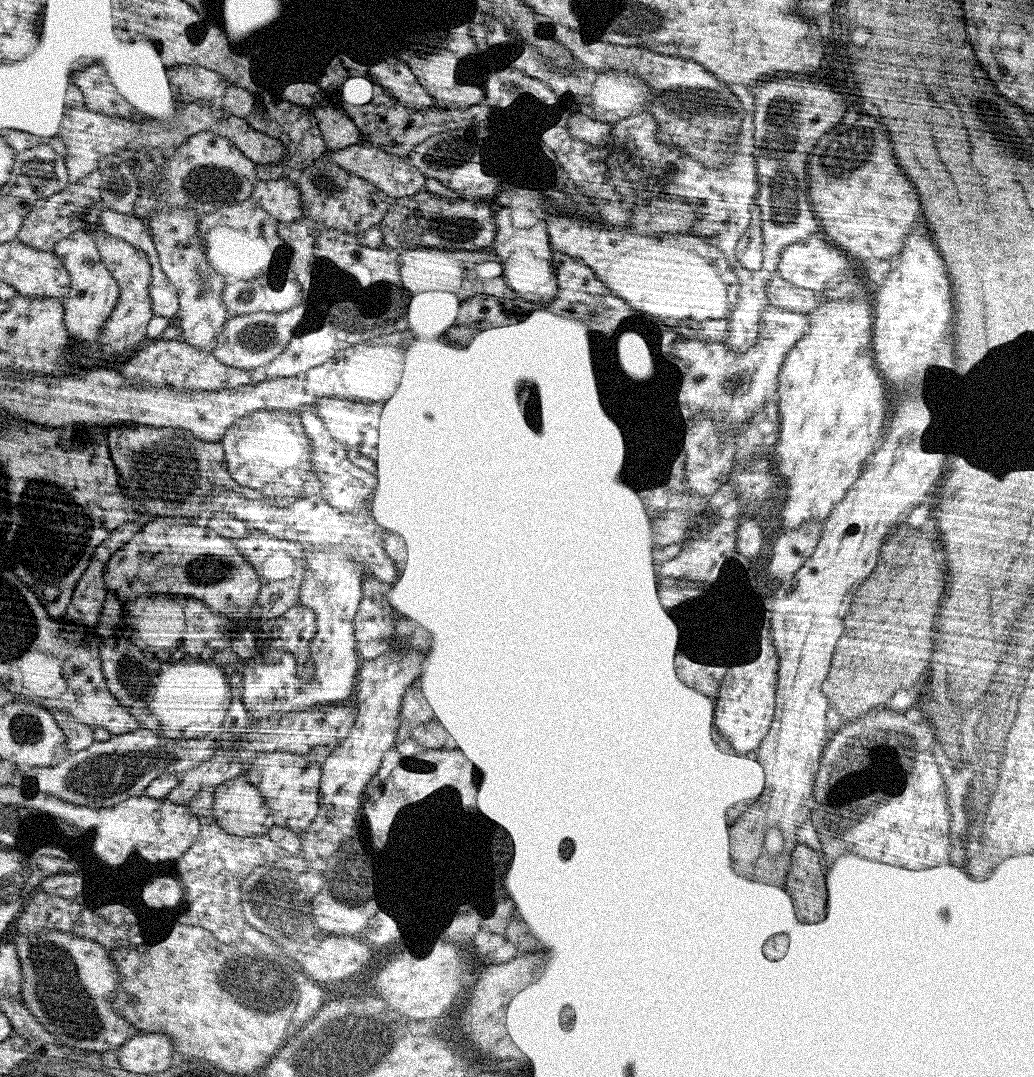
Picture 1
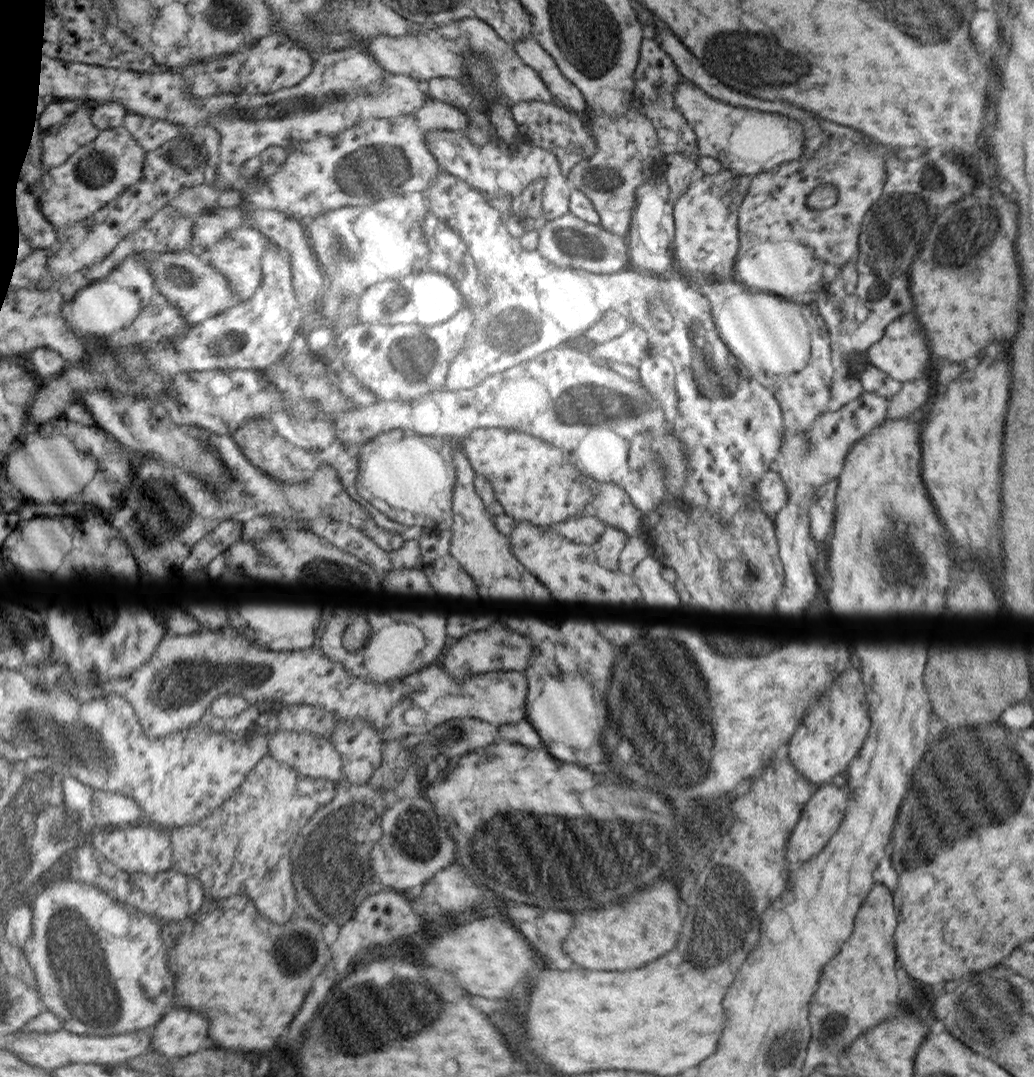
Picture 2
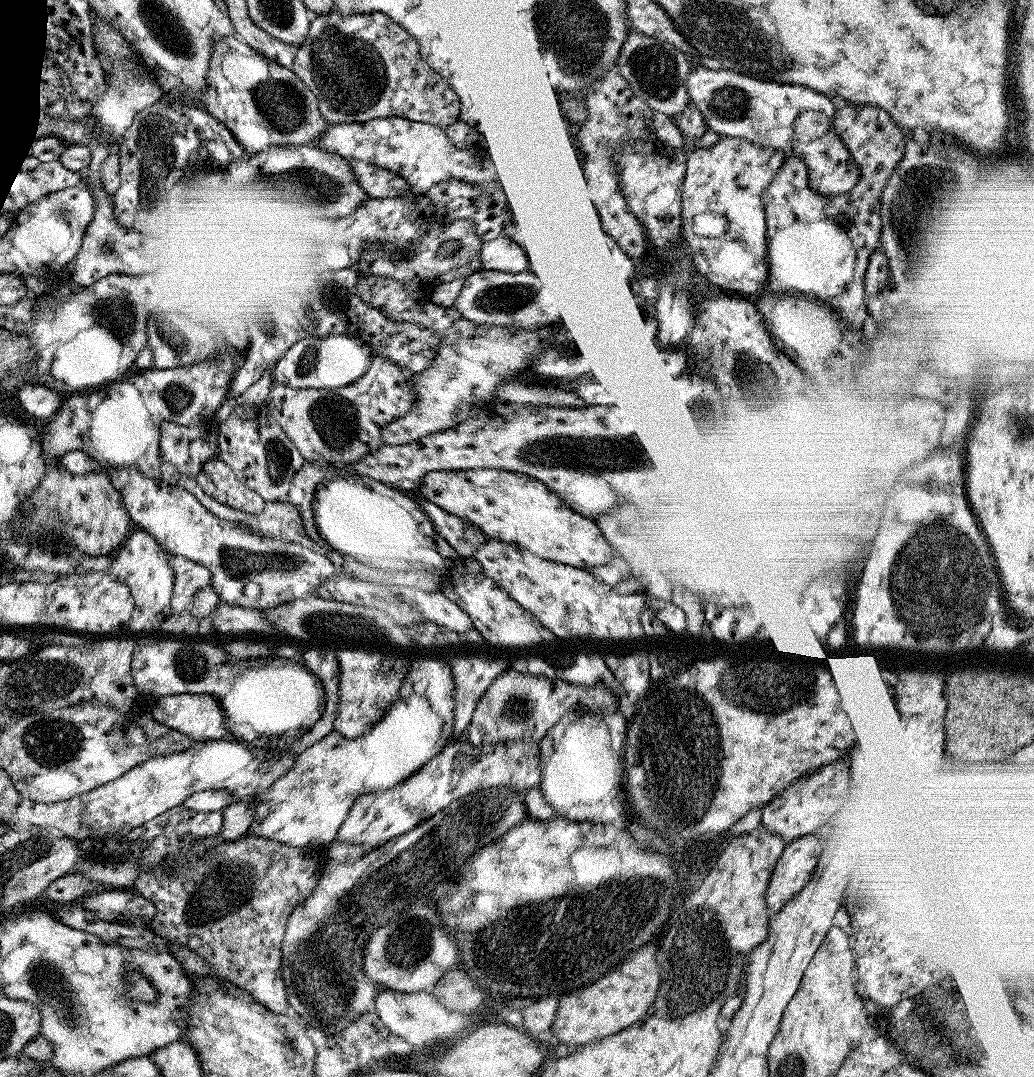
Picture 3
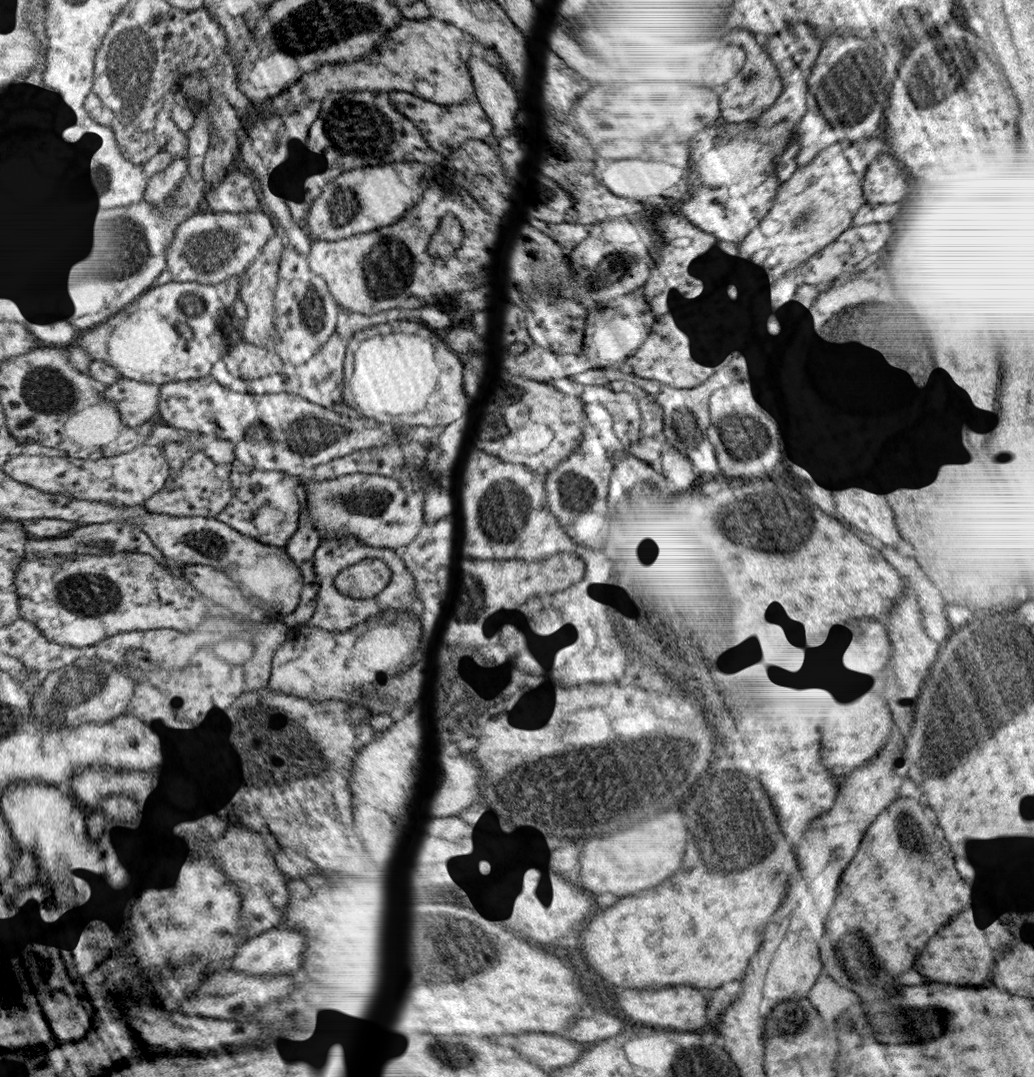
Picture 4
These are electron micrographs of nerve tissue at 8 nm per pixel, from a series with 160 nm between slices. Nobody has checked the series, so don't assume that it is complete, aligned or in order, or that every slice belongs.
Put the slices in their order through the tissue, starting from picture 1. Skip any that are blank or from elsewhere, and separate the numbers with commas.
1, 2, 3, 4

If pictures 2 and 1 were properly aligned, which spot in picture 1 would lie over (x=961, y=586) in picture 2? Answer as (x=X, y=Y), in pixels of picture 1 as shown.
(x=890, y=456)

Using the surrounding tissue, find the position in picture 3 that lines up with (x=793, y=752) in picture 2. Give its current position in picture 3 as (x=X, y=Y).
(x=779, y=807)

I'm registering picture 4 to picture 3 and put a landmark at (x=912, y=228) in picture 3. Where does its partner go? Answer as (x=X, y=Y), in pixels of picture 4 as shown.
(x=846, y=101)

